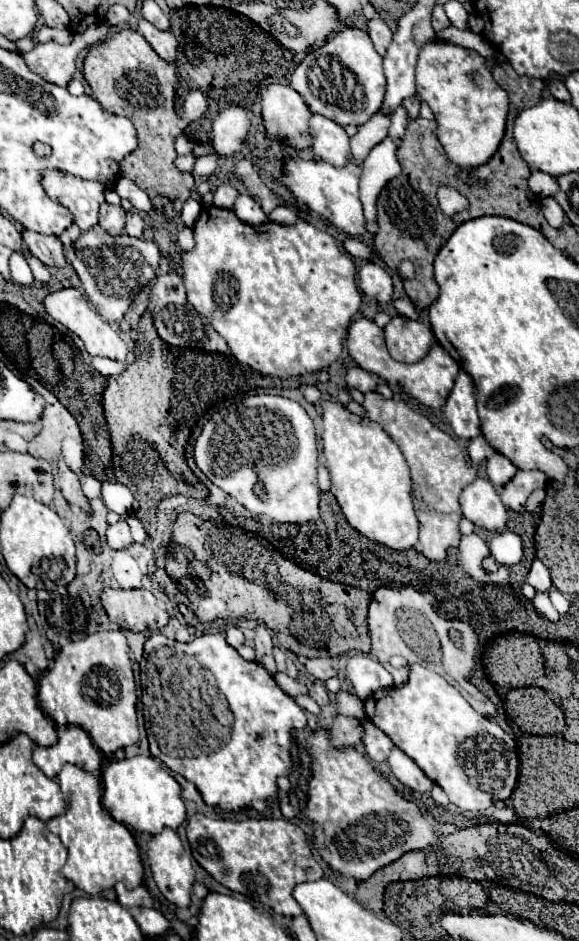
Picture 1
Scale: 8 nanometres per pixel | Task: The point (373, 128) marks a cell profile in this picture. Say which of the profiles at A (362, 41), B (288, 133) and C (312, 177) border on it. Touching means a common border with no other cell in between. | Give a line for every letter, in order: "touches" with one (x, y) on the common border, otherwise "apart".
A: touches (369, 118)
B: apart
C: touches (355, 162)

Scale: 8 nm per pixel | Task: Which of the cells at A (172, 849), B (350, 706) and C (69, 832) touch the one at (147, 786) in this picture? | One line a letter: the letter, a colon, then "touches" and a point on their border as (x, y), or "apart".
A: touches (162, 829)
B: apart
C: touches (109, 812)

